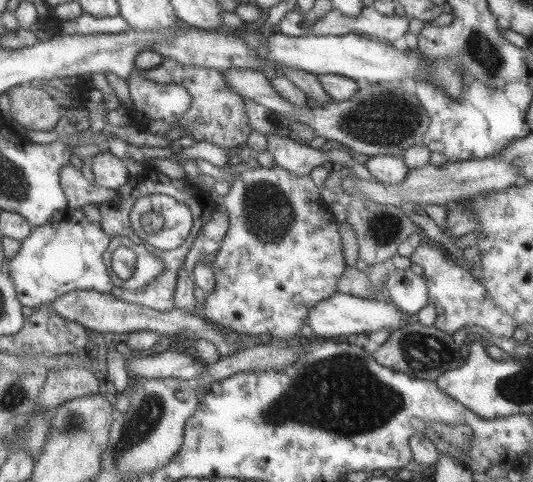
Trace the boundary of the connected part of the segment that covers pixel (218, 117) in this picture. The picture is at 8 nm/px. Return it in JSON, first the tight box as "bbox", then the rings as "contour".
{"bbox":[139,58,253,150],"contour":[[[164,58],[158,67],[139,70],[139,73],[141,77],[154,83],[176,83],[188,90],[191,95],[191,106],[177,123],[177,128],[188,129],[186,142],[209,141],[214,145],[236,150],[247,141],[253,129],[249,124],[243,99],[228,86],[222,72],[207,67],[182,65],[175,59]]]}

